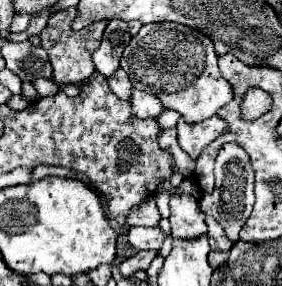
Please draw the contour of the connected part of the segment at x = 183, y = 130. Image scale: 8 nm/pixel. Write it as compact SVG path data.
M211 116L211 118L203 120L203 122L189 124L189 122L185 122L185 120L179 118L177 132L179 132L179 144L181 144L181 148L193 160L197 160L199 154L203 152L203 148L209 146L219 134L225 132L225 120L221 120L219 116Z

